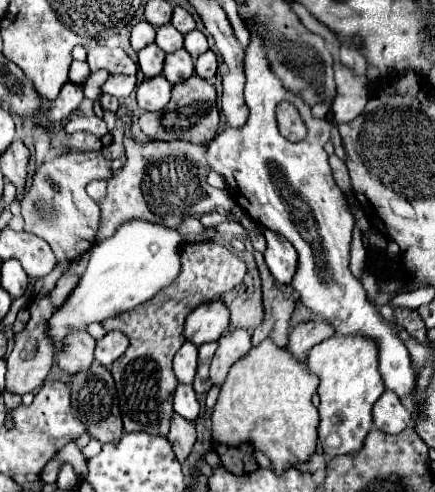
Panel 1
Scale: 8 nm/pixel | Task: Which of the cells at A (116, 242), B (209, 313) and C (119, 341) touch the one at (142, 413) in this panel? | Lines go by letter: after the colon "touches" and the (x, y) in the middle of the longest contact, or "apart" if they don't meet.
A: touches (156, 293)
B: touches (192, 311)
C: touches (128, 345)

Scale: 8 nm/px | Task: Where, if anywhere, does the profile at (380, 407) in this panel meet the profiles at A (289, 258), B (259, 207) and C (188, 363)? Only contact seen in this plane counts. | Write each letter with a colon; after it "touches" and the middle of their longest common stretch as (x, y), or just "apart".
A: apart
B: touches (397, 396)
C: apart

